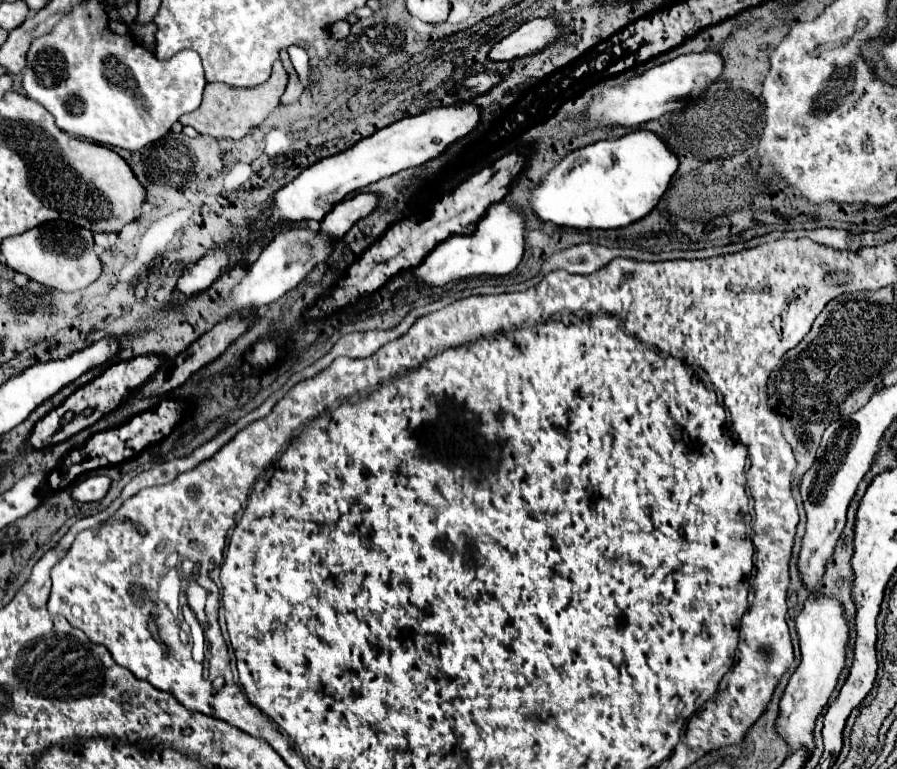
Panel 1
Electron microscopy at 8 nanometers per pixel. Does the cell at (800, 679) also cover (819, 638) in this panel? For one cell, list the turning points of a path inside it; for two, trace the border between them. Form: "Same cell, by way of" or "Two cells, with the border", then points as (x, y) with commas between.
Same cell, by way of (810, 659)

